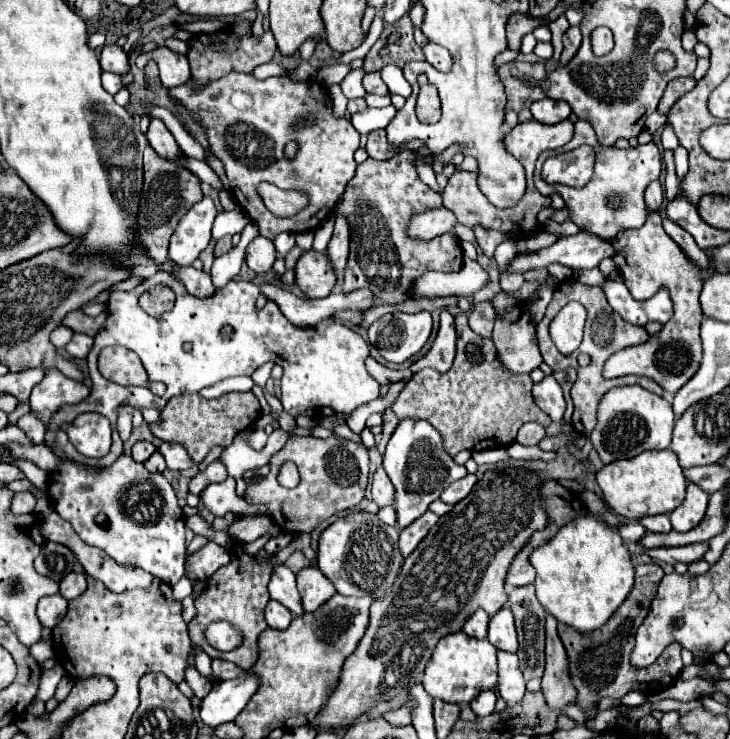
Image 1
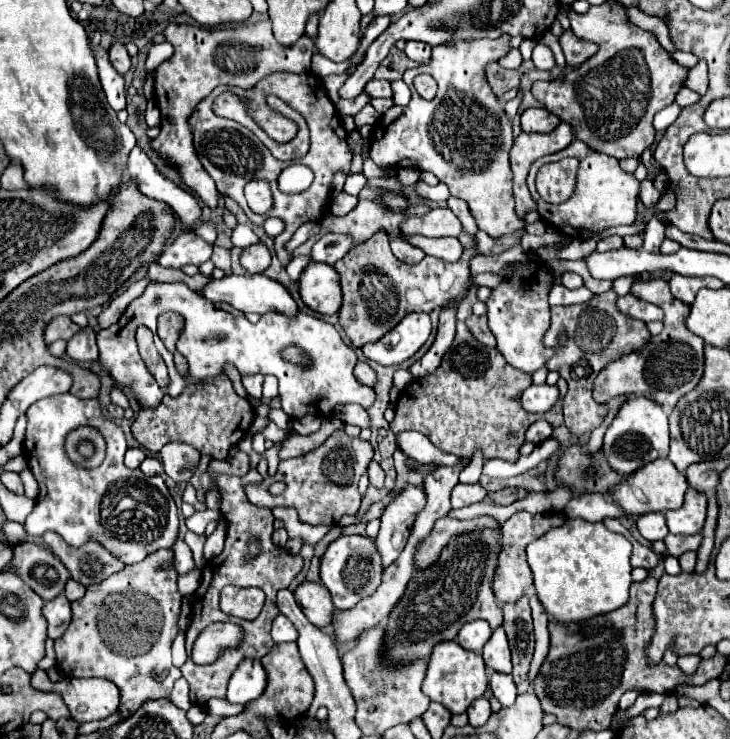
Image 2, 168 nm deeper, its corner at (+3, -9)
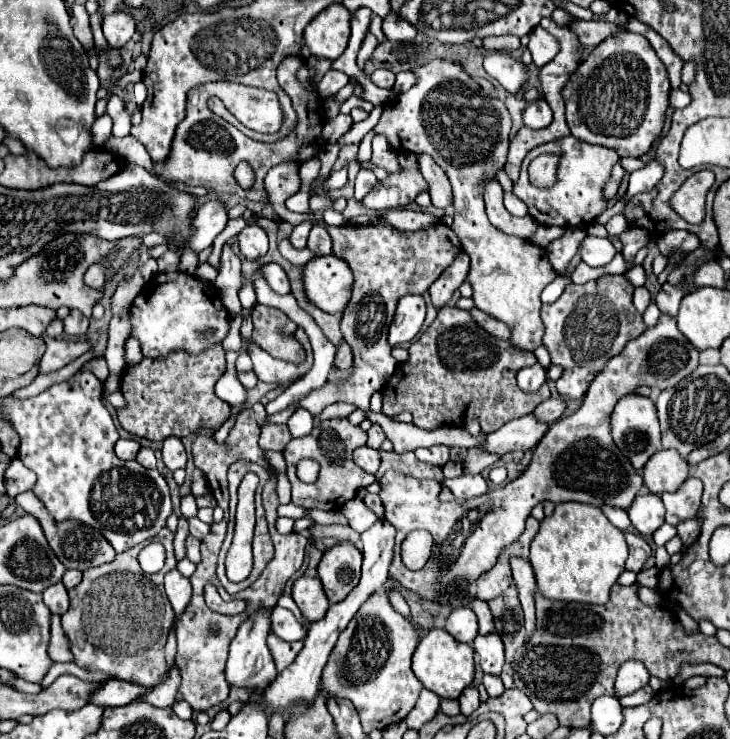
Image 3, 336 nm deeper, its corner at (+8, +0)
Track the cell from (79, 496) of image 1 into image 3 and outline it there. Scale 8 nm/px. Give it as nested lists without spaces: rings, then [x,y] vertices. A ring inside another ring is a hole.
[[[79,371],[69,381],[51,385],[27,401],[15,401],[11,397],[1,399],[1,411],[21,437],[17,457],[37,475],[33,493],[47,507],[51,517],[55,521],[75,519],[91,525],[113,545],[117,553],[123,553],[147,539],[153,539],[165,527],[165,521],[171,515],[171,495],[167,481],[157,469],[145,469],[137,461],[123,461],[115,455],[119,433],[103,403],[101,389],[103,383],[93,373]]]

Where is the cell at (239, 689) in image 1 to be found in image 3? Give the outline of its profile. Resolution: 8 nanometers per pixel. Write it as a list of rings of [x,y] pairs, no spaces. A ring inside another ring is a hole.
[[[255,611],[237,631],[237,635],[231,641],[229,647],[229,659],[225,667],[225,677],[231,687],[245,687],[245,689],[265,689],[275,677],[277,669],[271,659],[271,653],[267,649],[265,637],[271,631],[269,627],[269,615],[271,611]]]

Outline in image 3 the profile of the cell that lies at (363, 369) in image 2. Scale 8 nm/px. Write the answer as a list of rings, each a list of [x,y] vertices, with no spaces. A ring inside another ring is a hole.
[[[345,341],[339,345],[339,351],[335,355],[335,365],[339,369],[343,369],[343,371],[347,371],[347,369],[353,367],[353,351],[351,351],[351,347]]]

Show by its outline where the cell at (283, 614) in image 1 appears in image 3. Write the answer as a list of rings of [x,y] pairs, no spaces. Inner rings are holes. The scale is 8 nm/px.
[[[275,607],[271,611],[271,631],[285,641],[299,641],[307,635],[303,633],[303,627],[295,619],[295,615],[283,607]]]

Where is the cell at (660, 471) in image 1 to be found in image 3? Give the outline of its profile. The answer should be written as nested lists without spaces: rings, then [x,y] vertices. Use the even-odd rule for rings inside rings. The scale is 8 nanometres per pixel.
[[[661,449],[643,467],[643,481],[649,493],[655,495],[661,495],[665,491],[673,493],[687,479],[687,471],[689,471],[687,461],[679,457],[675,449]]]

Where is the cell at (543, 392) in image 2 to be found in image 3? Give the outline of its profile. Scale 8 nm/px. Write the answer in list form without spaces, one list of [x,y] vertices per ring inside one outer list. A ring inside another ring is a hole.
[[[535,363],[535,365],[531,365],[531,367],[525,367],[525,369],[521,369],[519,373],[517,373],[517,385],[519,385],[519,389],[521,391],[525,391],[525,393],[535,393],[535,391],[539,391],[539,387],[545,383],[545,369],[539,365],[539,363]]]

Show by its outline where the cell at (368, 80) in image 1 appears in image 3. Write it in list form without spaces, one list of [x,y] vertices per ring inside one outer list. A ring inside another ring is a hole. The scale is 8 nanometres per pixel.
[[[377,69],[369,77],[377,87],[383,87],[383,89],[391,89],[393,83],[395,83],[395,75],[391,71],[387,71],[387,69]]]

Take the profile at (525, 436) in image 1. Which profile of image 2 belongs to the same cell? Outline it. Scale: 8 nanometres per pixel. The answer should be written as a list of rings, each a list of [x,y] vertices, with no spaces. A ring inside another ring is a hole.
[[[538,420],[536,424],[532,424],[528,430],[526,430],[526,440],[534,442],[534,444],[540,444],[544,440],[548,440],[552,436],[552,424],[548,424],[546,420]]]

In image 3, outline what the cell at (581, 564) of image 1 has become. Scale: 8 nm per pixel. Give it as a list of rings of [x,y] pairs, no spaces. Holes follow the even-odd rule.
[[[559,503],[551,517],[541,521],[531,541],[531,567],[539,593],[551,601],[577,601],[603,605],[609,601],[611,587],[625,571],[627,543],[623,531],[609,523],[599,507],[587,503]]]

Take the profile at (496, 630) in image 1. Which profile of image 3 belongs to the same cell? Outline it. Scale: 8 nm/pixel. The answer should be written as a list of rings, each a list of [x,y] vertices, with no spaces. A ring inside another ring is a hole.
[[[489,633],[489,635],[479,635],[473,641],[473,649],[477,653],[479,665],[485,673],[491,675],[499,675],[503,669],[503,641],[497,633]]]

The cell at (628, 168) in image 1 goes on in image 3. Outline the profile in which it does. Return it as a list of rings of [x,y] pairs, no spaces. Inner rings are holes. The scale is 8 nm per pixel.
[[[567,135],[563,139],[539,145],[531,149],[521,165],[521,177],[515,183],[515,193],[519,199],[523,199],[529,207],[529,215],[539,224],[554,225],[561,227],[584,227],[593,223],[605,209],[607,209],[607,199],[605,199],[605,185],[611,179],[611,167],[619,161],[619,155],[601,145],[591,145],[583,143],[573,135]],[[545,153],[557,153],[561,157],[559,161],[559,173],[557,173],[557,183],[551,189],[539,189],[533,187],[527,179],[527,167],[530,162]]]

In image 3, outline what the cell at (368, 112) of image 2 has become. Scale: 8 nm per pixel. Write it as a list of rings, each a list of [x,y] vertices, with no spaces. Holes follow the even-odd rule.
[[[339,113],[335,119],[329,119],[323,127],[323,137],[327,143],[335,143],[343,133],[349,131],[349,127],[353,125],[353,119],[351,115],[343,115]]]

